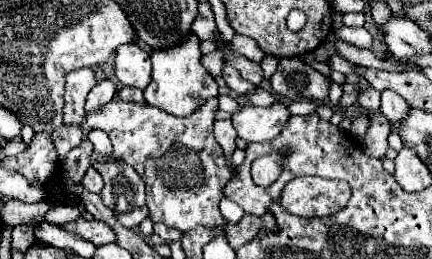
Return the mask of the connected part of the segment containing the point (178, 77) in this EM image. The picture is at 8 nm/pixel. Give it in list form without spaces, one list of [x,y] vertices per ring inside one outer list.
[[[190,35],[180,47],[172,51],[154,51],[152,59],[152,81],[144,89],[144,99],[150,105],[174,115],[174,117],[188,117],[204,105],[204,99],[218,97],[218,85],[212,75],[200,63],[200,41],[196,35]]]

